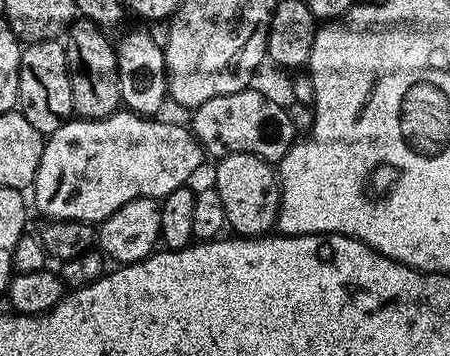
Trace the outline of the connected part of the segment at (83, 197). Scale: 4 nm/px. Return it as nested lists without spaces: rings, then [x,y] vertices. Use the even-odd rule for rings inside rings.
[[[119,109],[113,114],[103,119],[72,119],[64,123],[53,135],[46,138],[43,157],[40,158],[39,169],[36,171],[34,179],[33,193],[35,193],[35,203],[38,209],[51,221],[56,222],[77,222],[88,223],[90,225],[100,224],[115,213],[117,209],[122,208],[128,201],[137,199],[156,199],[158,201],[170,195],[177,188],[186,186],[189,180],[201,167],[203,161],[207,159],[207,154],[203,150],[200,142],[195,138],[190,128],[185,128],[175,123],[167,123],[164,119],[155,117],[140,116],[128,109]]]

